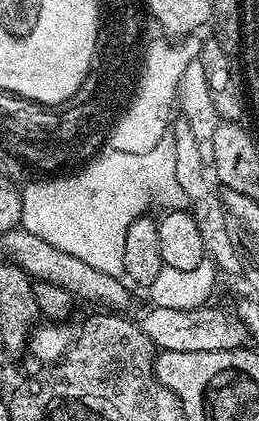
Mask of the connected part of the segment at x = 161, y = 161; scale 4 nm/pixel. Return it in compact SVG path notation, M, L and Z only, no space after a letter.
M162 137L147 153L123 153L112 149L104 150L84 162L80 171L72 175L56 174L56 179L39 179L28 181L22 193L21 227L41 238L46 244L69 253L78 260L85 261L102 273L114 275L117 269L123 266L125 253L125 233L129 225L140 215L148 214L150 203L158 199L167 199L177 191L177 153L175 140L171 137Z

